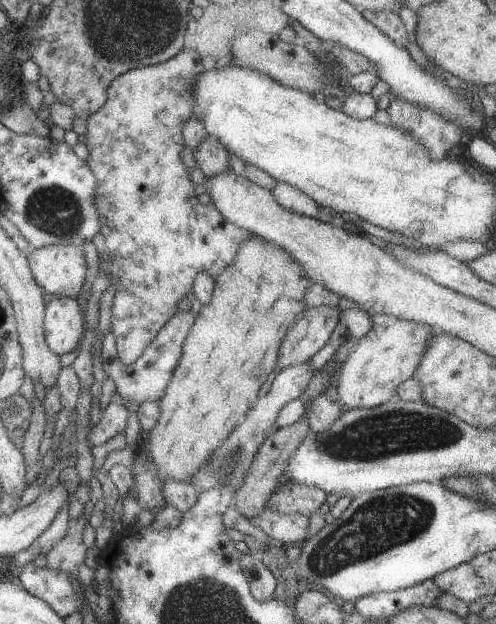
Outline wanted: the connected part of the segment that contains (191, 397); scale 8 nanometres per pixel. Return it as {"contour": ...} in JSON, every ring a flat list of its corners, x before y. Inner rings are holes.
{"contour":[[250,234,238,248,233,266,214,278,216,284,212,300,202,305,196,314,196,324,186,338,184,356,176,368,166,398,161,400,163,415,160,424,146,435,152,460,160,466,164,483,170,480,188,482,229,438,229,435,244,422,246,412,257,402,260,386,279,367,279,348,286,332,294,326,296,318,308,310,304,298,312,286,304,268,286,250,264,238]]}

